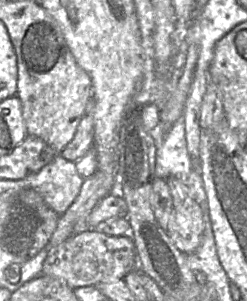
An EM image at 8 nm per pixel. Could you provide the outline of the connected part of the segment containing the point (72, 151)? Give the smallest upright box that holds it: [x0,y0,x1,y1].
[60,98,94,162]

